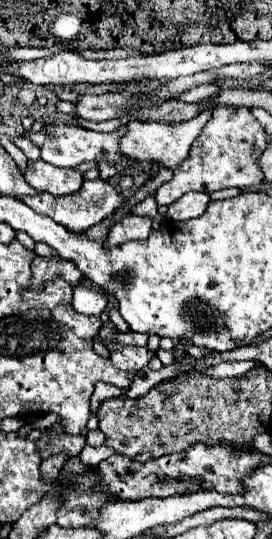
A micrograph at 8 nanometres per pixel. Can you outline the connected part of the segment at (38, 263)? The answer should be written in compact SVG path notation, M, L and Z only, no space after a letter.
M36 256L32 262L32 290L42 290L46 282L54 282L54 280L66 280L70 286L76 286L80 280L84 280L84 276L80 274L80 270L76 270L76 266L72 266L72 262L64 262L64 258L42 258Z

